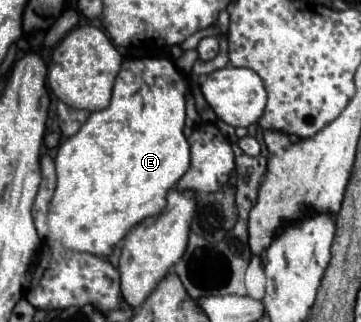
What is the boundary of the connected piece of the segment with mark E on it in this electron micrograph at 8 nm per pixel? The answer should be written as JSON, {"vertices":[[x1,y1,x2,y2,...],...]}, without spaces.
{"vertices":[[124,58,122,62,122,70,116,76,114,82,114,92,112,92,112,102,106,110,100,112,92,112,90,118,84,122,84,126,70,138,66,138,58,150,56,150,56,174,58,174,58,186,48,210,48,226,50,226,50,238,60,240,68,250,76,250,76,252,90,252,96,256,108,256,112,252,112,248,128,234,128,230,132,226,136,226,140,220,158,214,164,206,166,206,166,194,176,188,176,182,188,172,190,166,190,144,184,136,184,120,186,120,186,92,188,92,188,80,186,76,174,66,172,60,168,58]]}

